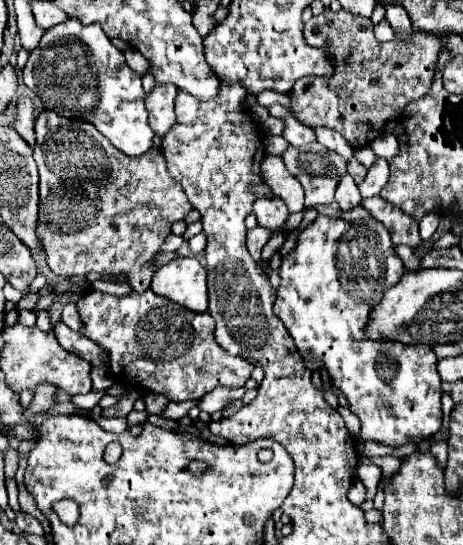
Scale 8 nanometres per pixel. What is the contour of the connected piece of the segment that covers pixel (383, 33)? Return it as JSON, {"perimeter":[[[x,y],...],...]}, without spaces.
{"perimeter":[[[386,18],[376,26],[376,30],[374,30],[374,32],[376,32],[376,38],[378,38],[380,42],[386,42],[386,40],[390,40],[390,38],[394,36],[394,30],[392,30],[392,26],[388,24],[388,20],[386,20]]]}

